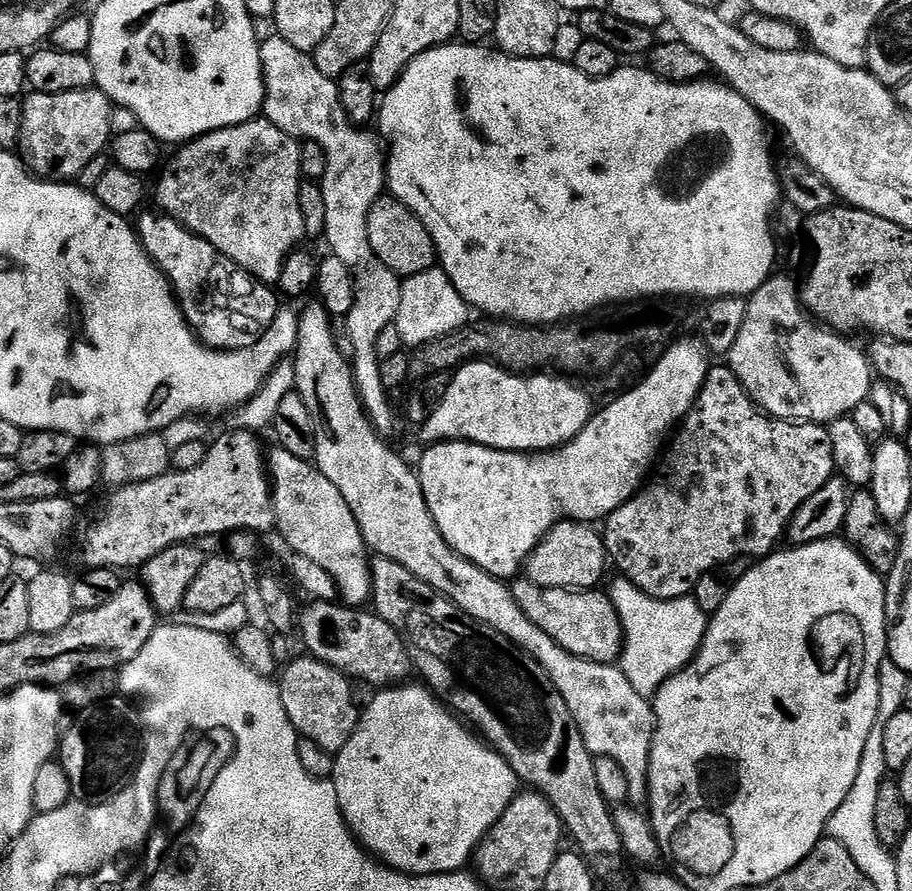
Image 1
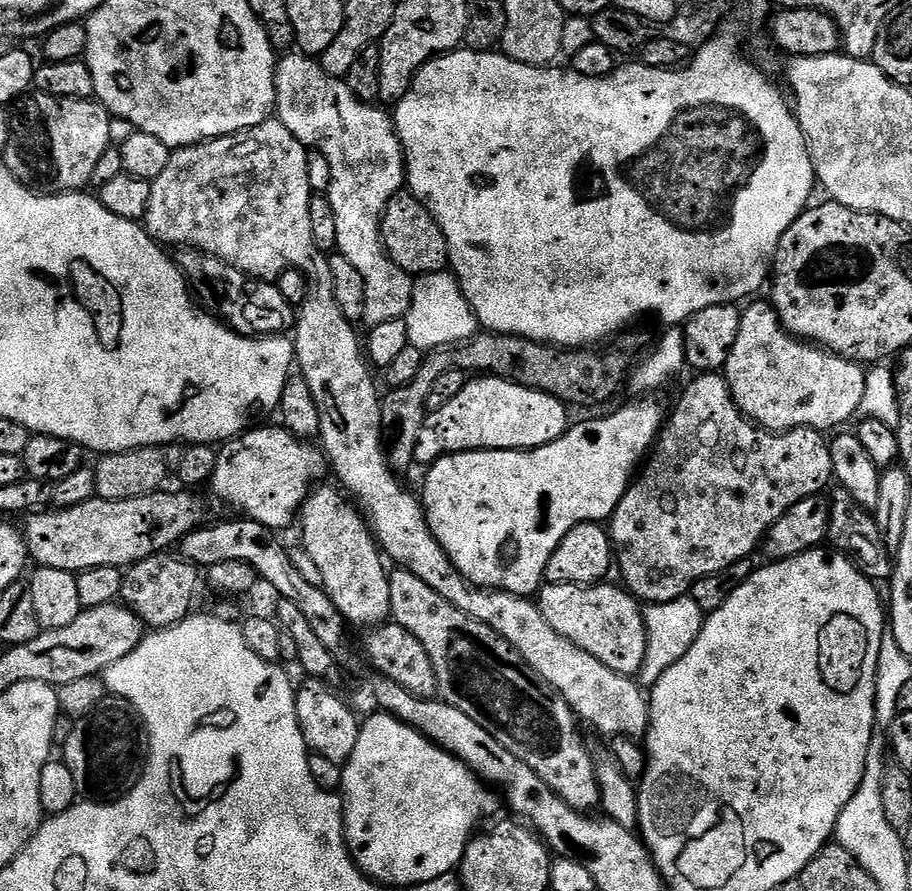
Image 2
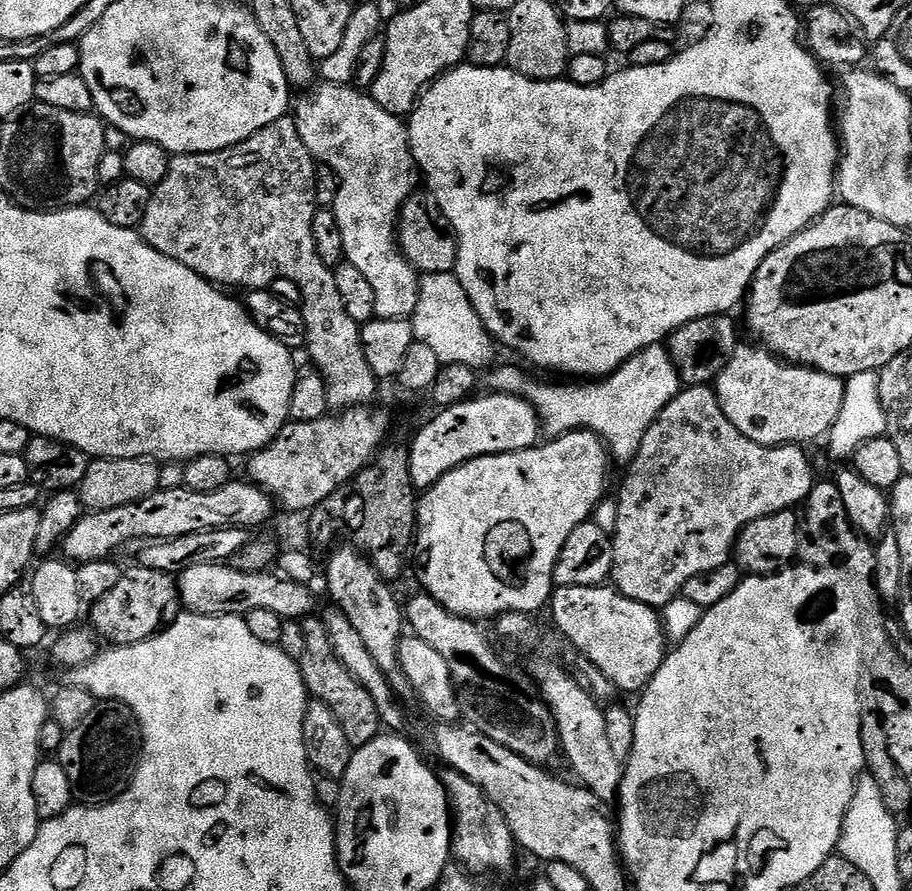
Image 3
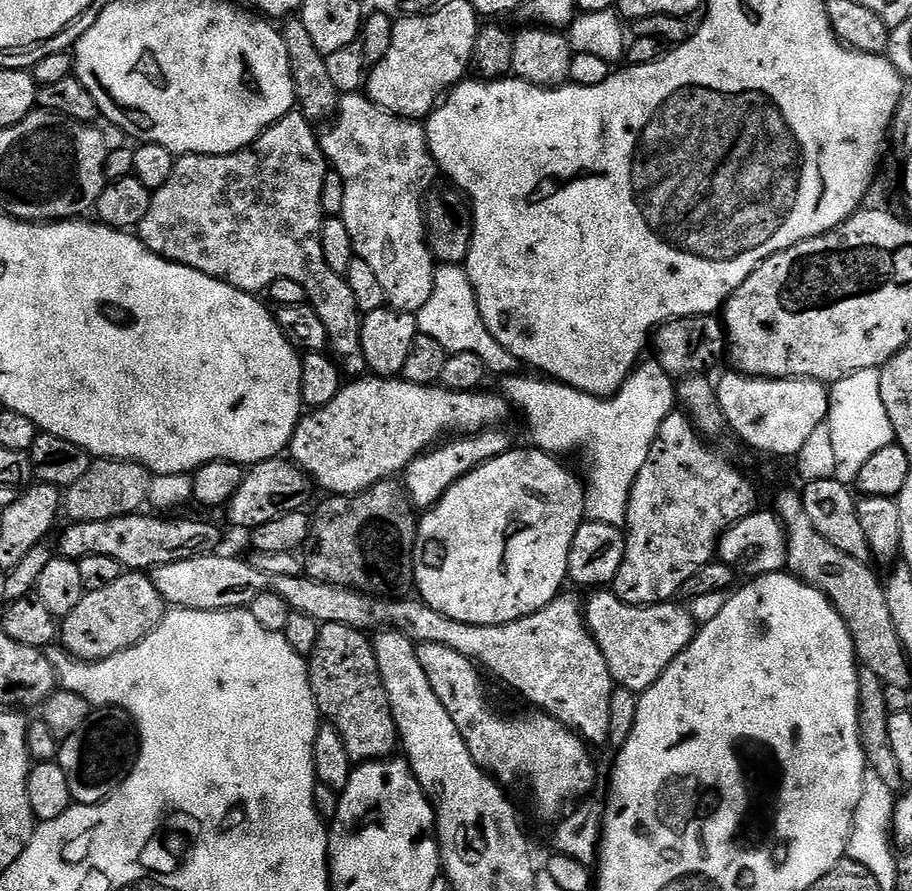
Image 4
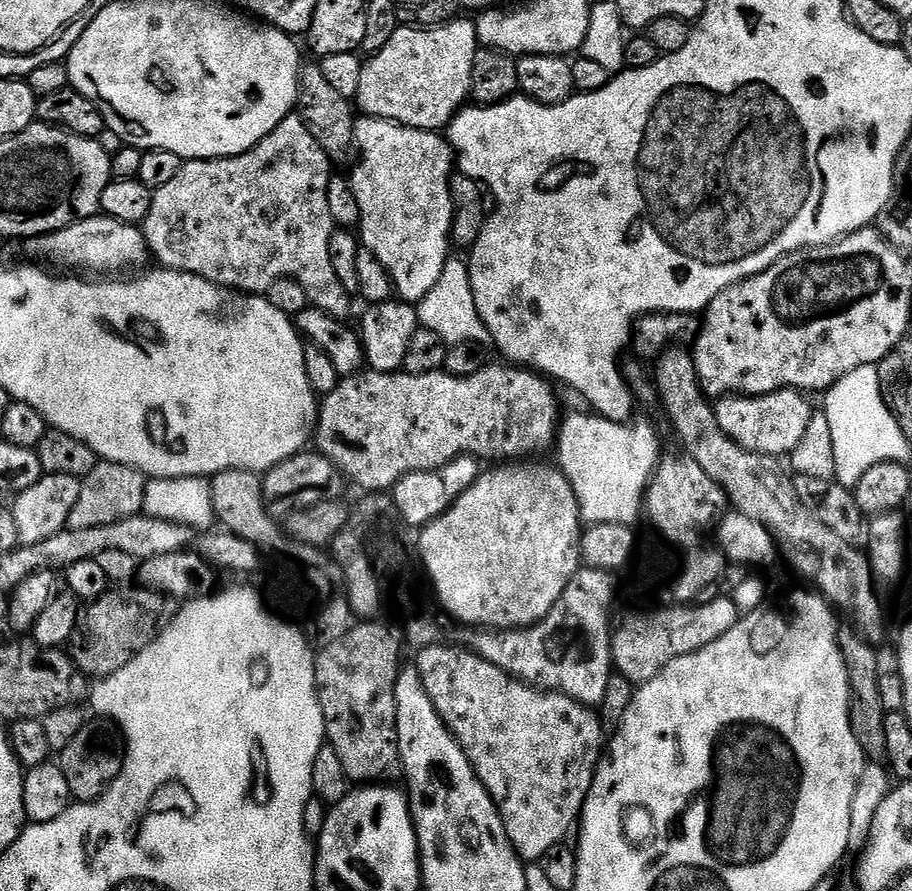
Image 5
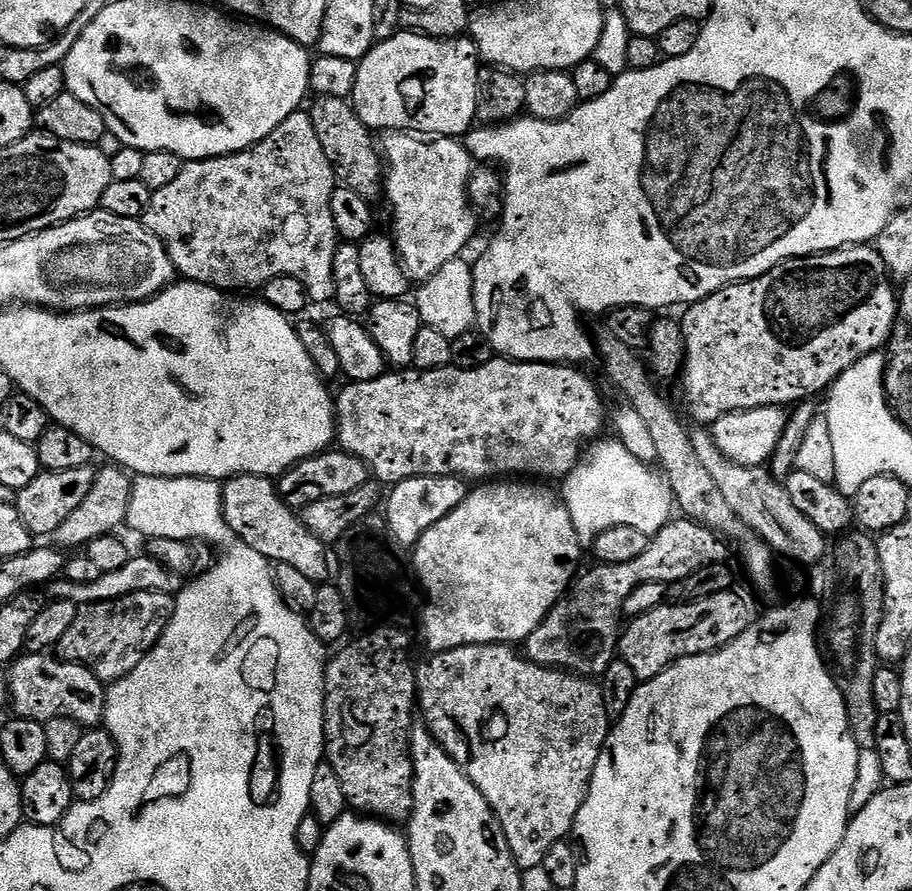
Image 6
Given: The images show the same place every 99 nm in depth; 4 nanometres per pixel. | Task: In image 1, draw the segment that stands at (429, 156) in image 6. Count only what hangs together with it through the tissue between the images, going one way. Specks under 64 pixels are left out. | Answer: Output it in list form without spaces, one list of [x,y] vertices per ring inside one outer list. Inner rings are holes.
[[[274,34],[261,43],[260,61],[264,70],[263,119],[274,122],[278,130],[282,130],[288,136],[296,137],[297,141],[313,140],[318,142],[318,146],[322,146],[322,150],[326,150],[326,174],[320,184],[322,198],[326,198],[326,230],[323,239],[328,240],[329,246],[332,247],[329,248],[331,255],[342,258],[342,262],[346,264],[356,283],[356,301],[346,317],[348,340],[352,343],[350,363],[354,372],[354,382],[366,414],[371,418],[376,431],[385,438],[391,437],[391,432],[396,428],[396,412],[388,401],[390,389],[382,386],[380,360],[376,357],[375,346],[382,330],[396,322],[402,299],[402,280],[376,257],[370,246],[370,238],[366,234],[370,206],[374,206],[379,196],[385,195],[388,183],[385,145],[375,131],[367,132],[369,130],[367,127],[353,124],[347,110],[343,108],[343,102],[340,101],[337,81],[331,76],[322,74],[322,70],[318,70],[315,59],[309,53],[295,49],[290,42]]]

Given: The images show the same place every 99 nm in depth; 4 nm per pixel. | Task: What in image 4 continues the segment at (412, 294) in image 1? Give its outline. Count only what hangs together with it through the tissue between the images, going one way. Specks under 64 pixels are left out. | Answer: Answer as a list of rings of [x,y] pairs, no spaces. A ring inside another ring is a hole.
[[[441,265],[436,269],[435,288],[426,306],[417,313],[419,331],[441,342],[450,354],[474,353],[482,358],[489,373],[496,378],[515,375],[520,368],[519,360],[499,343],[482,320],[478,310],[476,292],[467,271],[461,265]]]

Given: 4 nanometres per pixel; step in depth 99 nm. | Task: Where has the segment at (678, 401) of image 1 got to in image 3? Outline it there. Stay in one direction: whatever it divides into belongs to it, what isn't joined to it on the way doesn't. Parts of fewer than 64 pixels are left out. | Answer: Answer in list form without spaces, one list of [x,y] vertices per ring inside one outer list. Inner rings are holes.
[[[581,430],[579,432],[567,432],[565,436],[557,436],[552,444],[541,443],[534,448],[527,448],[521,452],[507,452],[497,456],[483,456],[477,460],[466,462],[460,468],[450,470],[441,478],[435,486],[423,493],[416,510],[416,522],[418,531],[414,541],[415,551],[420,552],[420,580],[424,583],[423,591],[444,608],[449,608],[456,616],[469,618],[481,618],[480,616],[492,616],[498,618],[504,612],[527,612],[536,614],[539,608],[547,609],[554,591],[554,577],[556,575],[556,563],[562,554],[562,546],[566,546],[566,538],[574,534],[579,524],[589,523],[590,517],[595,513],[600,501],[605,499],[608,488],[608,460],[610,461],[610,448],[605,443],[603,436],[597,436],[595,432]]]

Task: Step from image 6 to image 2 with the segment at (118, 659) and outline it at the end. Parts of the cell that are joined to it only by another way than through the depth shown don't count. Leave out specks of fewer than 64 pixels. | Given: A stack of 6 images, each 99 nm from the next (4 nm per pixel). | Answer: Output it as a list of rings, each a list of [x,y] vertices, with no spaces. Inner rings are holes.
[[[157,554],[133,564],[123,573],[119,599],[149,629],[172,628],[193,611],[192,603],[200,582],[202,584],[202,572],[195,564],[181,560],[176,554]]]

